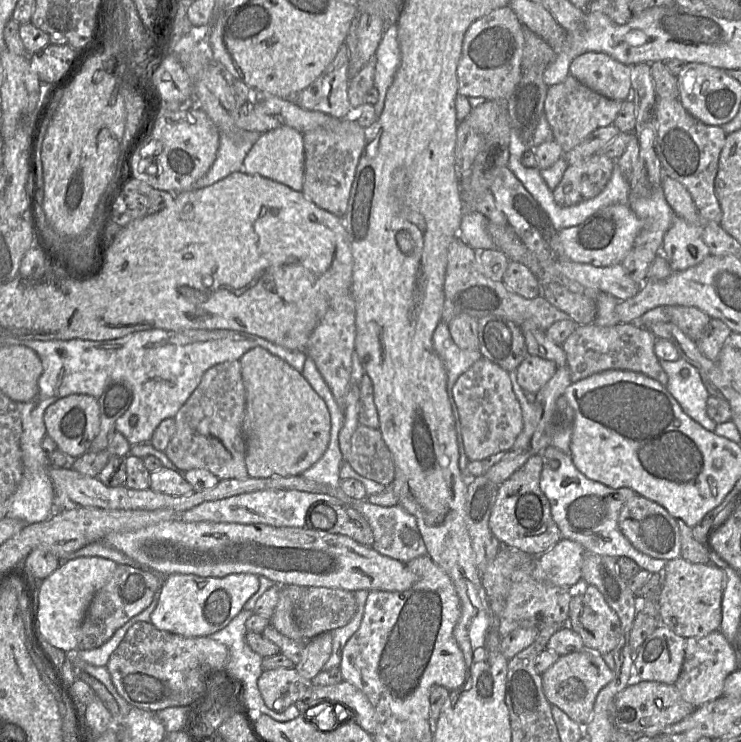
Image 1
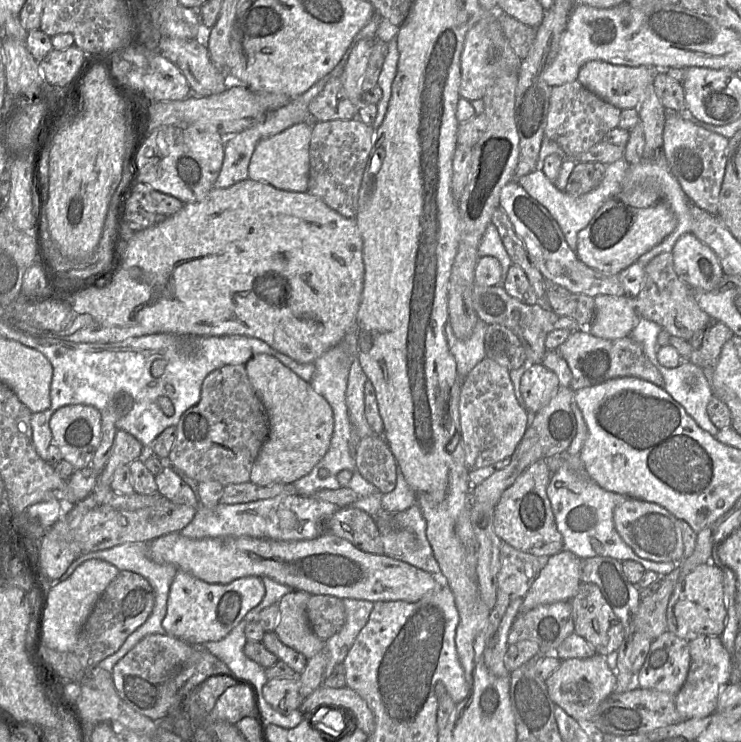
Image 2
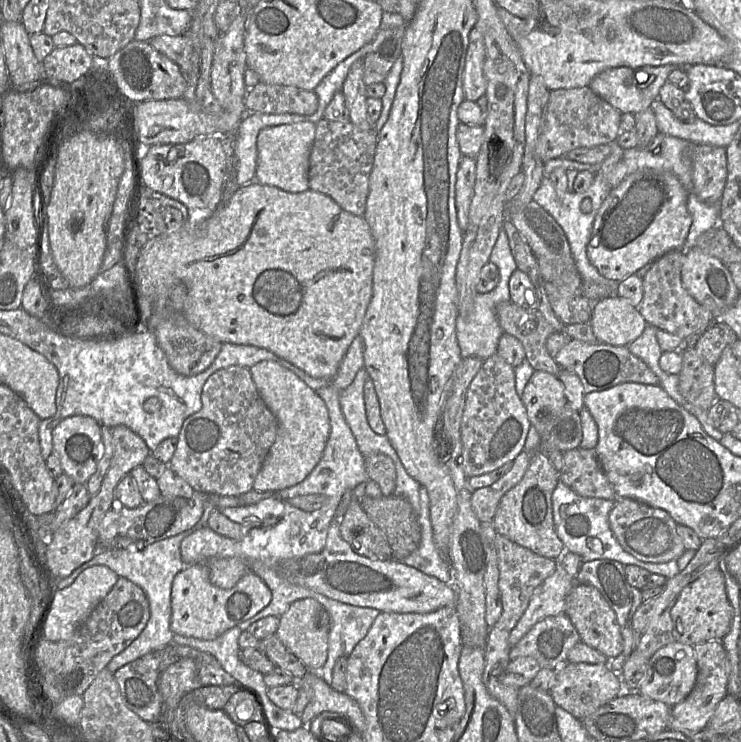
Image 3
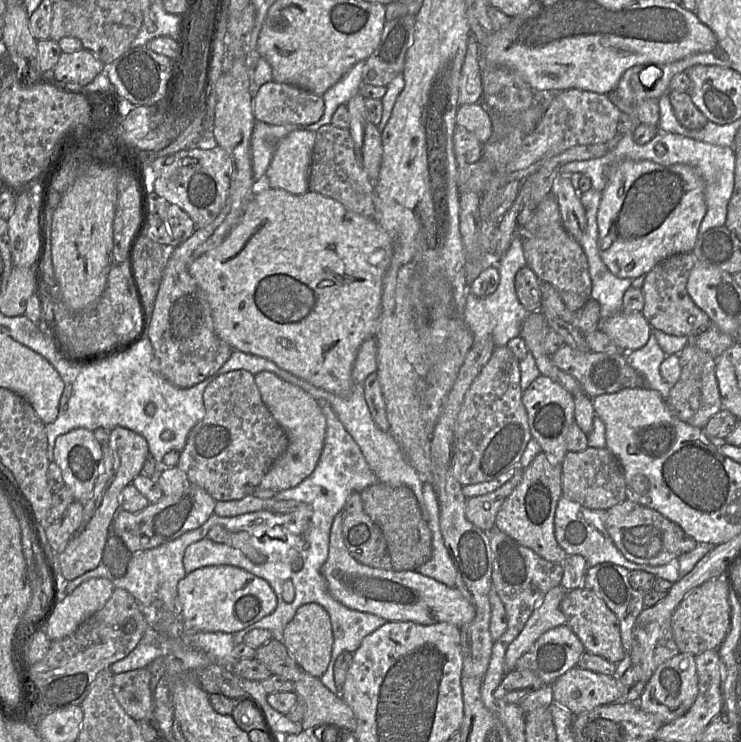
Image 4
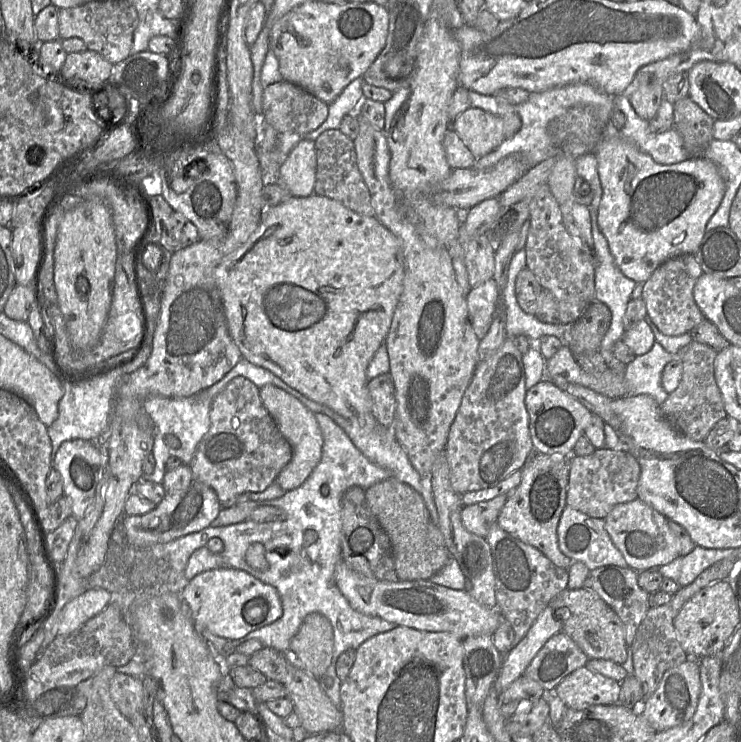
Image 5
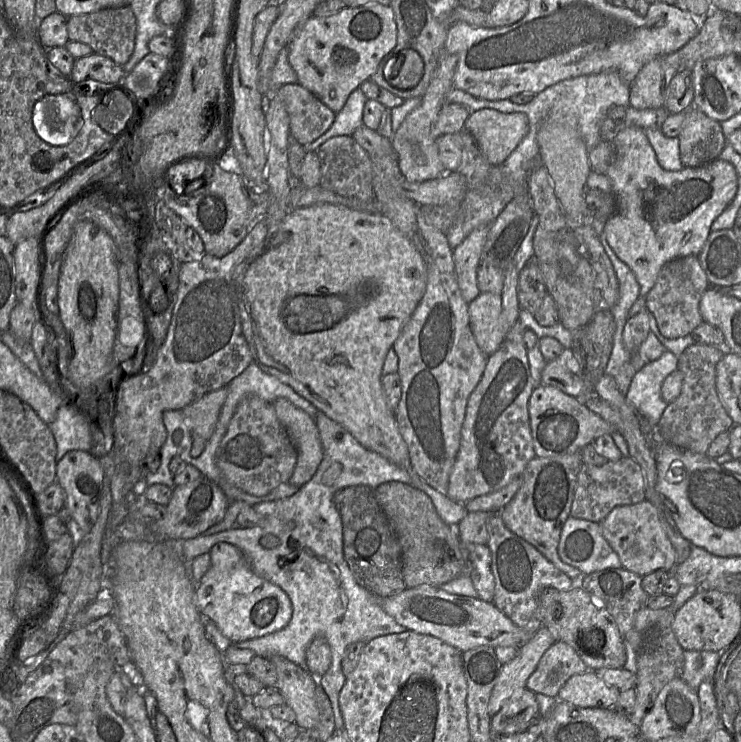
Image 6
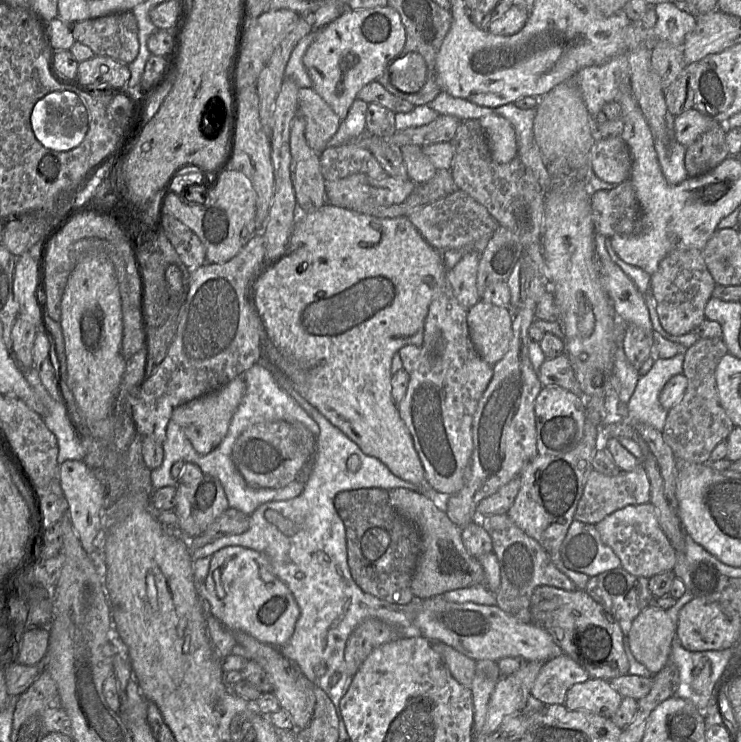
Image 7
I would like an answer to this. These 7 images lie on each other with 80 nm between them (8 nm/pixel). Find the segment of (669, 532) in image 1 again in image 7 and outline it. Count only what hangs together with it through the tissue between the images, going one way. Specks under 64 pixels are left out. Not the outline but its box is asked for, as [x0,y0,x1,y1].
[596,502,676,579]

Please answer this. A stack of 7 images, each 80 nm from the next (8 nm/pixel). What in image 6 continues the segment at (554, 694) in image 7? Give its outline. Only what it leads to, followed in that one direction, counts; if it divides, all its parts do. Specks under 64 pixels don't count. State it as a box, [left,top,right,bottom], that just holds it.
[526,642,587,698]

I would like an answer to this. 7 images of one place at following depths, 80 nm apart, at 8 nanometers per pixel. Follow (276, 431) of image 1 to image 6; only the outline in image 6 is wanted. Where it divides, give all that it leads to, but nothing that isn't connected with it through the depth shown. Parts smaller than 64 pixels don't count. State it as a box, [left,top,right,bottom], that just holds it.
[272,398,323,487]

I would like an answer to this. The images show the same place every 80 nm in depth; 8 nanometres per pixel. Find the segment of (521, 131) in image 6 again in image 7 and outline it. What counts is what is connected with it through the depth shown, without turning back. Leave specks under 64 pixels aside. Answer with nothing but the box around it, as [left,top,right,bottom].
[478,114,517,163]

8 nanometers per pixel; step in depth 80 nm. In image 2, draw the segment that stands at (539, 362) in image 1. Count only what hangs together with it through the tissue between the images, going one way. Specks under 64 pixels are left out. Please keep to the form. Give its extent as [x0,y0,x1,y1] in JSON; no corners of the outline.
[520,363,559,414]

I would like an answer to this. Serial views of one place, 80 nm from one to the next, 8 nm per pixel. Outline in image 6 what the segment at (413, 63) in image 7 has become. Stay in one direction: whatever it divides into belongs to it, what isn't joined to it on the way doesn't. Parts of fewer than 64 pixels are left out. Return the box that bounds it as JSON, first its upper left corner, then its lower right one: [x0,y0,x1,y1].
[383,49,424,90]

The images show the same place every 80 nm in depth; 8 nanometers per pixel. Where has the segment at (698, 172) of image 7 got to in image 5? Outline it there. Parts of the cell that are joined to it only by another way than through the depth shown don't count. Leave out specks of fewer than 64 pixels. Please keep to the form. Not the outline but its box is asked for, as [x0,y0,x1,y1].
[673,97,715,159]

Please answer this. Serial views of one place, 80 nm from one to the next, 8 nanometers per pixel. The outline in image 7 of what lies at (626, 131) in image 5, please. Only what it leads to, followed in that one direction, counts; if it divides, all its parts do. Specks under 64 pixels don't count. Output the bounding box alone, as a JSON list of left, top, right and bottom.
[654,139,688,185]

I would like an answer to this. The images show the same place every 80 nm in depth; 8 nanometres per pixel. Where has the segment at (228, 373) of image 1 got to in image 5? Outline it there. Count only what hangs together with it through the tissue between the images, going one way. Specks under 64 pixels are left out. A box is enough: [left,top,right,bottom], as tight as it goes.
[188,376,292,507]

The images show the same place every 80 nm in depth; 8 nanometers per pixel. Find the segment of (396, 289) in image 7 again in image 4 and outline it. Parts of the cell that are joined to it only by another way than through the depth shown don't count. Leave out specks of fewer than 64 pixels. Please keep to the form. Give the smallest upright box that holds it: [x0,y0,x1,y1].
[190,188,393,396]

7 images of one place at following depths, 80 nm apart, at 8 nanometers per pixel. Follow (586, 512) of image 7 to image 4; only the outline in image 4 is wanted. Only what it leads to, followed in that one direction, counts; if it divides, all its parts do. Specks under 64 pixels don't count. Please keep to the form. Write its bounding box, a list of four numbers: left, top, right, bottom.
[561,448,627,510]

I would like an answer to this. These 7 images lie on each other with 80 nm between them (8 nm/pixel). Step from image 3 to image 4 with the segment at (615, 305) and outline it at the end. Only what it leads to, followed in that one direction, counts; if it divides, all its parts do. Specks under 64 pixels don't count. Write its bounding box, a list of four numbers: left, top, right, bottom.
[599,310,652,352]

